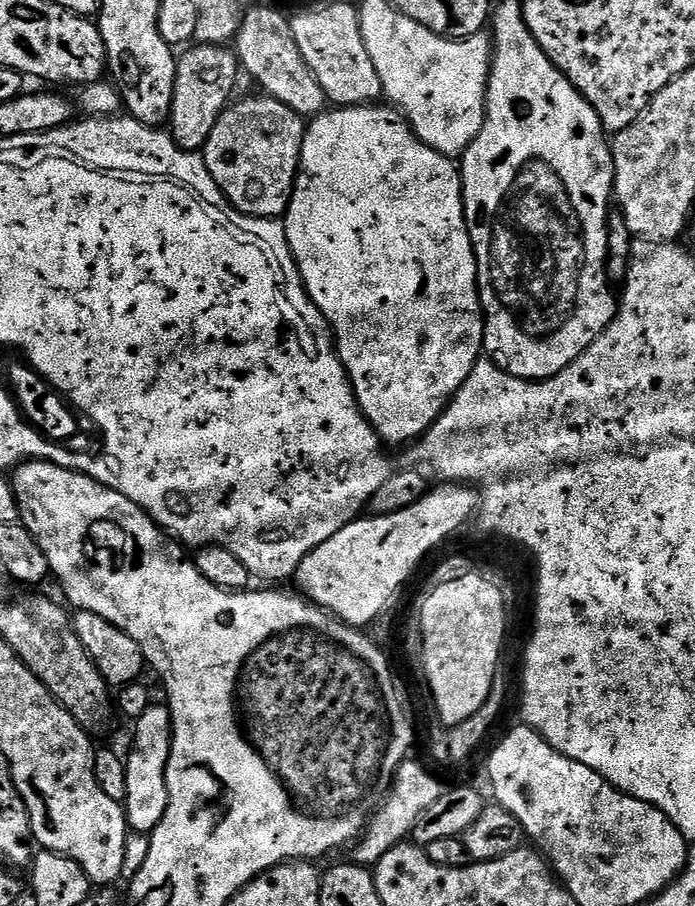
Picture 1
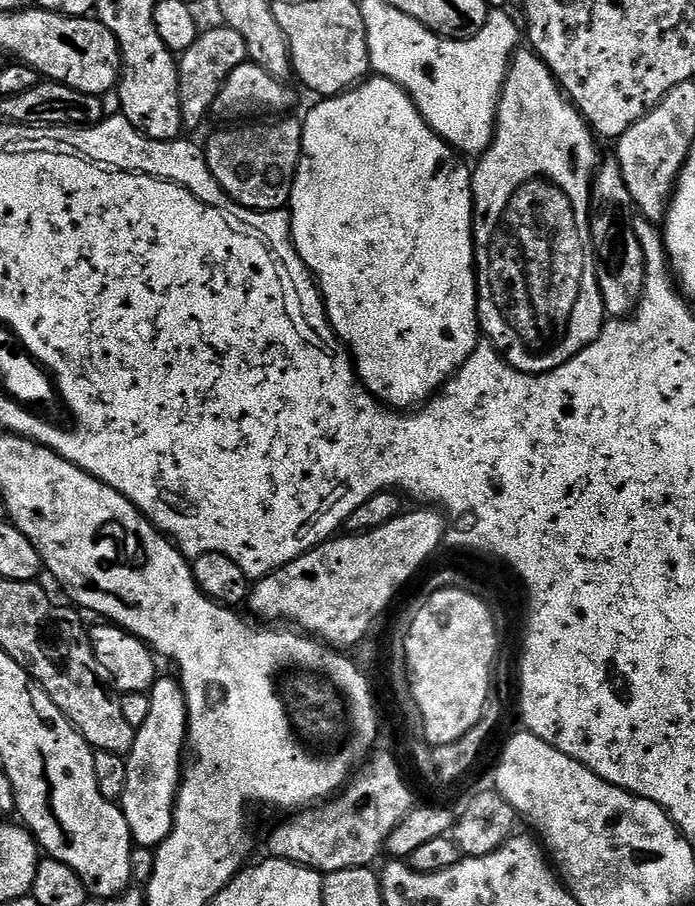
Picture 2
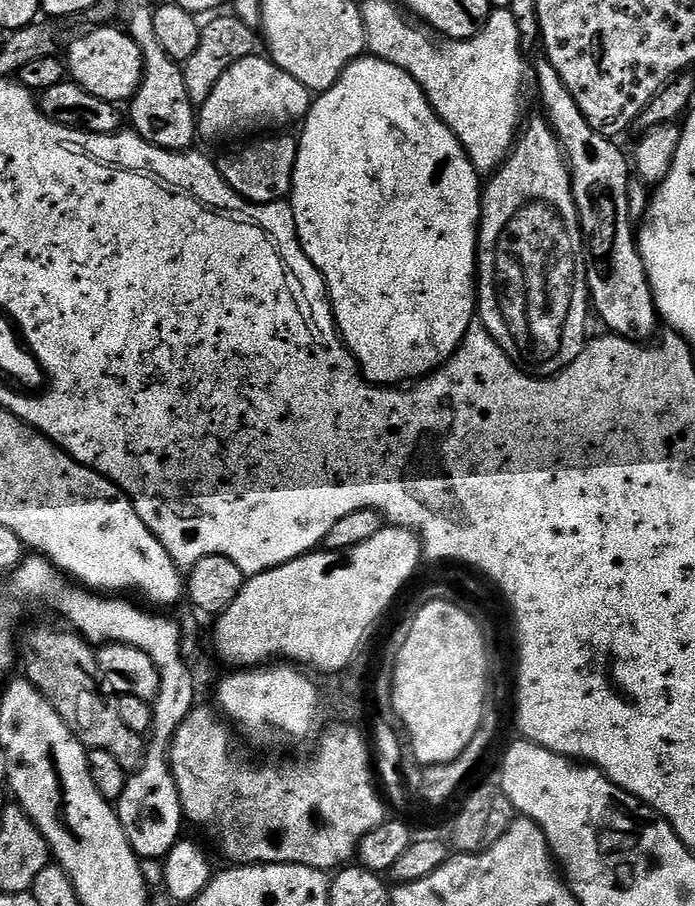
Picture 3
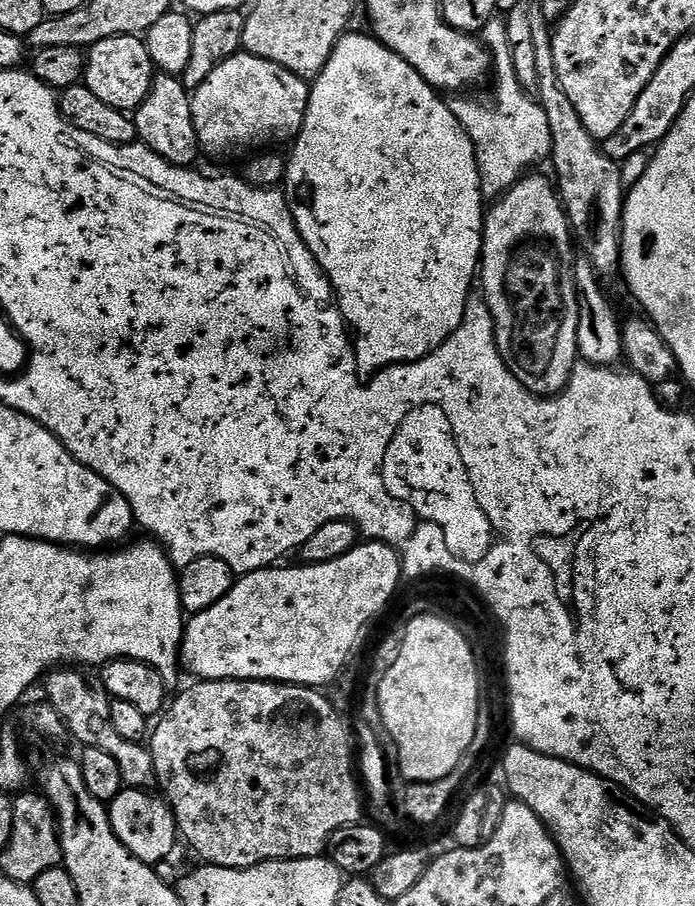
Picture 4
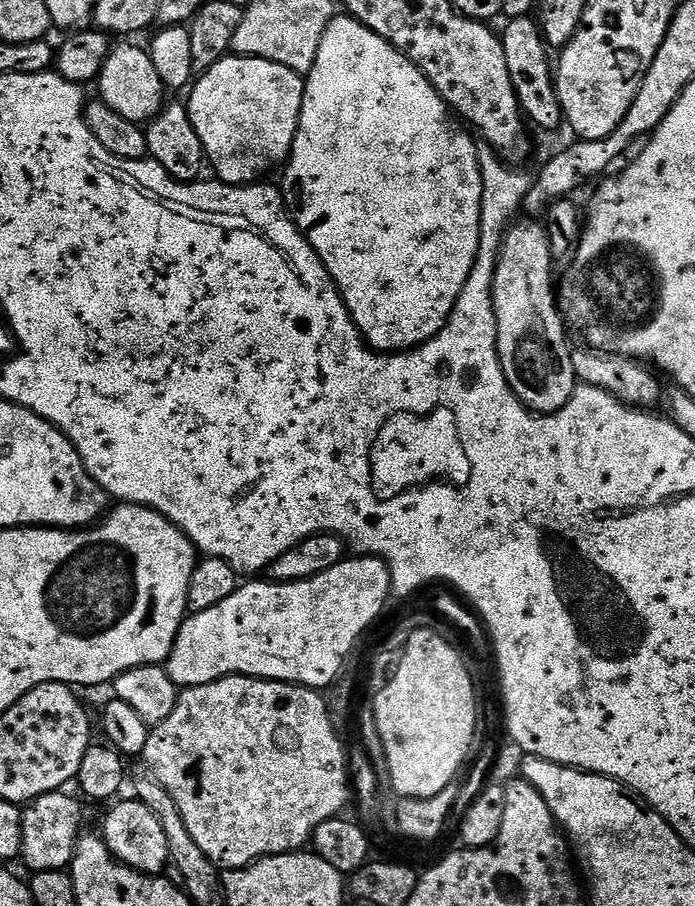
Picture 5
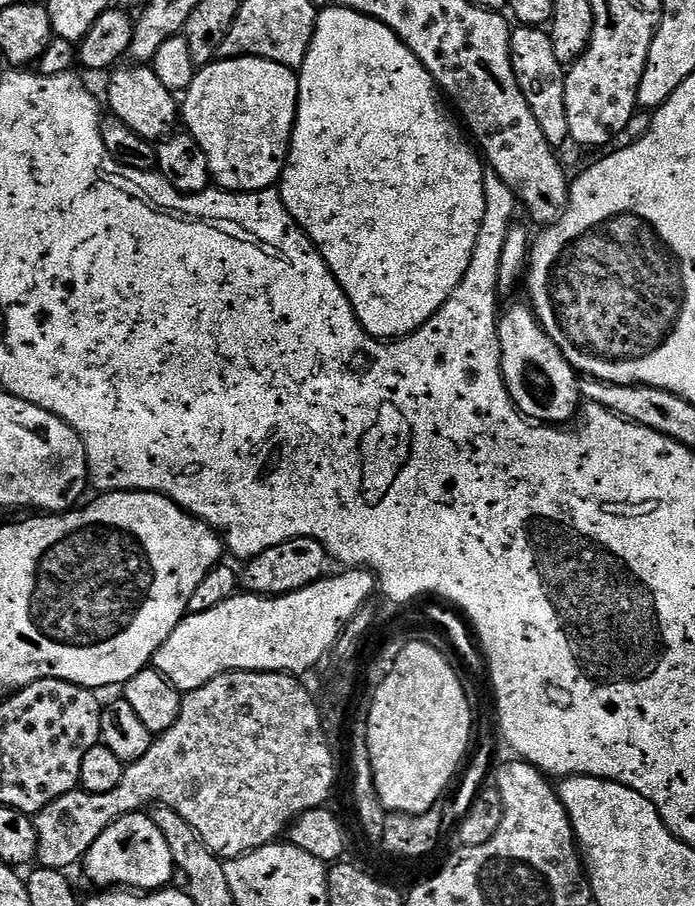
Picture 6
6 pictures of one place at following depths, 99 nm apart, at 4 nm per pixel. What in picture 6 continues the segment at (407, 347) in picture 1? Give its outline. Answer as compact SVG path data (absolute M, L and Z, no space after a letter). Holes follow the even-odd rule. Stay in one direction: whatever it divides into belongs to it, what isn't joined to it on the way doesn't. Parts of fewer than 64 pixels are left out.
M325 7L319 13L310 50L298 70L298 75L300 93L296 107L296 129L292 131L288 161L278 185L282 202L286 210L290 210L296 225L304 230L304 235L312 239L313 246L322 254L326 266L348 295L348 301L352 304L354 314L363 328L380 340L390 341L408 336L412 332L417 332L445 304L450 294L454 294L458 282L462 282L470 266L474 254L474 242L478 242L478 230L482 226L482 214L486 214L485 161L481 153L470 143L461 125L459 123L456 125L448 117L448 112L444 109L445 101L442 99L442 93L436 87L436 81L432 79L426 66L422 66L418 57L400 41L398 34L390 30L390 26L366 14L349 8Z

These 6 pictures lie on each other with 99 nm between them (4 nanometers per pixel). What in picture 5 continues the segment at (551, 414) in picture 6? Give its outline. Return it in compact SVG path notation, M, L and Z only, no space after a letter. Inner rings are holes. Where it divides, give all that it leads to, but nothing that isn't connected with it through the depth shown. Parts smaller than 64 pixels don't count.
M516 222L504 235L492 297L496 315L496 345L506 382L514 394L533 413L547 414L562 410L578 387L572 361L573 345L568 345L570 329L558 303L558 280L552 277L554 253L543 223Z

